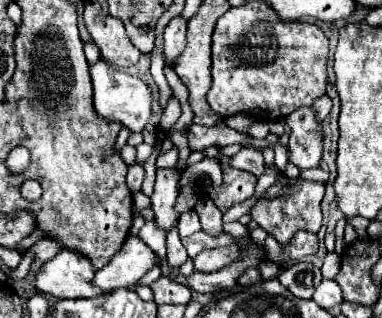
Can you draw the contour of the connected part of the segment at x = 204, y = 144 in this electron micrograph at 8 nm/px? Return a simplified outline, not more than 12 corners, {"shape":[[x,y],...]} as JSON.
{"shape":[[224,119],[214,127],[188,127],[192,151],[246,145],[248,135],[230,129]]}

